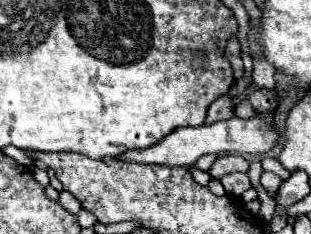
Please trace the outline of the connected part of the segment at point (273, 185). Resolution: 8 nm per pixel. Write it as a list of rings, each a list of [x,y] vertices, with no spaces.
[[[264,171],[260,177],[261,185],[266,189],[270,197],[274,197],[281,186],[281,179],[272,172]]]

